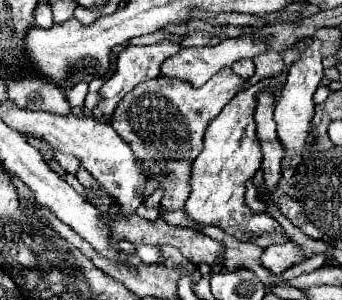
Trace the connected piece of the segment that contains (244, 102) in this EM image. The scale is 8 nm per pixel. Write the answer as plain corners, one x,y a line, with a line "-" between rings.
259,83
249,87
247,91
241,91
235,95
223,111
209,123
205,131
205,147
199,153
199,157
193,163
191,171
191,195
183,207
187,217
197,225
195,231
203,233
205,227
215,225
221,227
225,233
237,237
241,243
253,243
255,237
263,233
273,233
279,229
281,235
285,235
285,229
271,219
269,215
257,215
245,205
245,181
255,175
255,171
261,167
263,153
255,137
255,121
253,121
253,109
255,109
255,95
259,91

